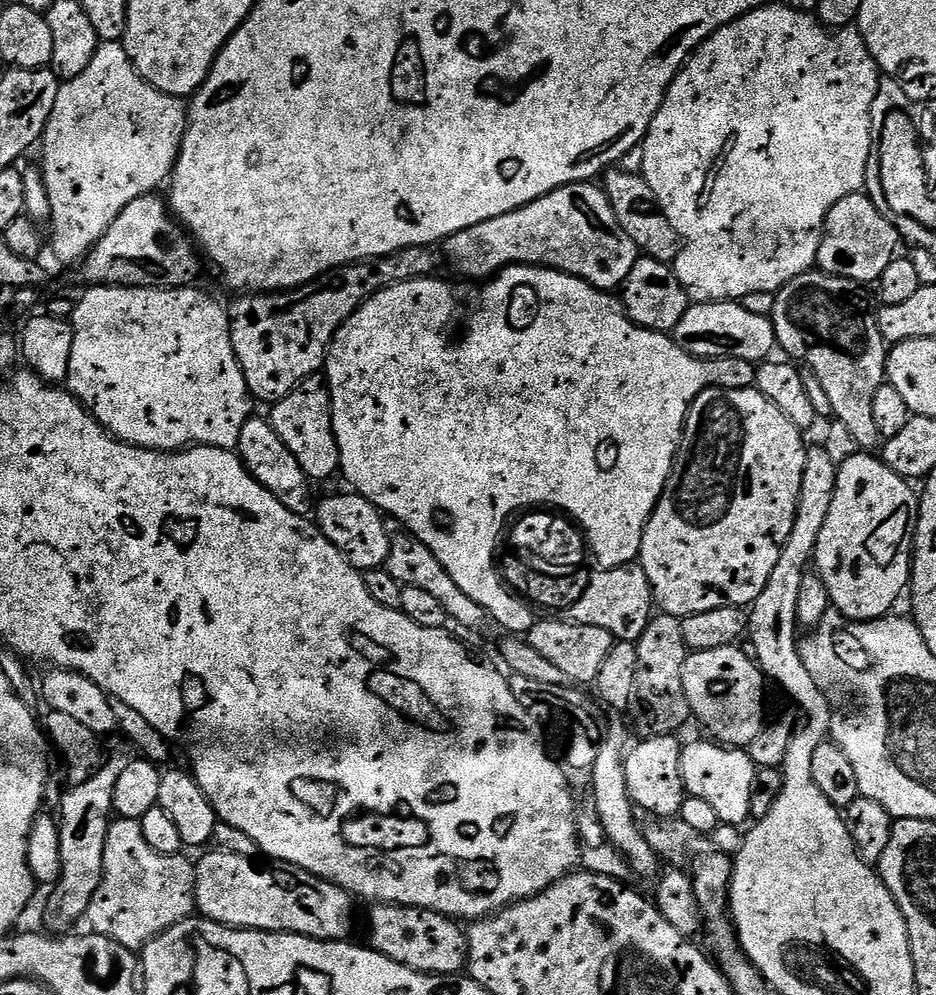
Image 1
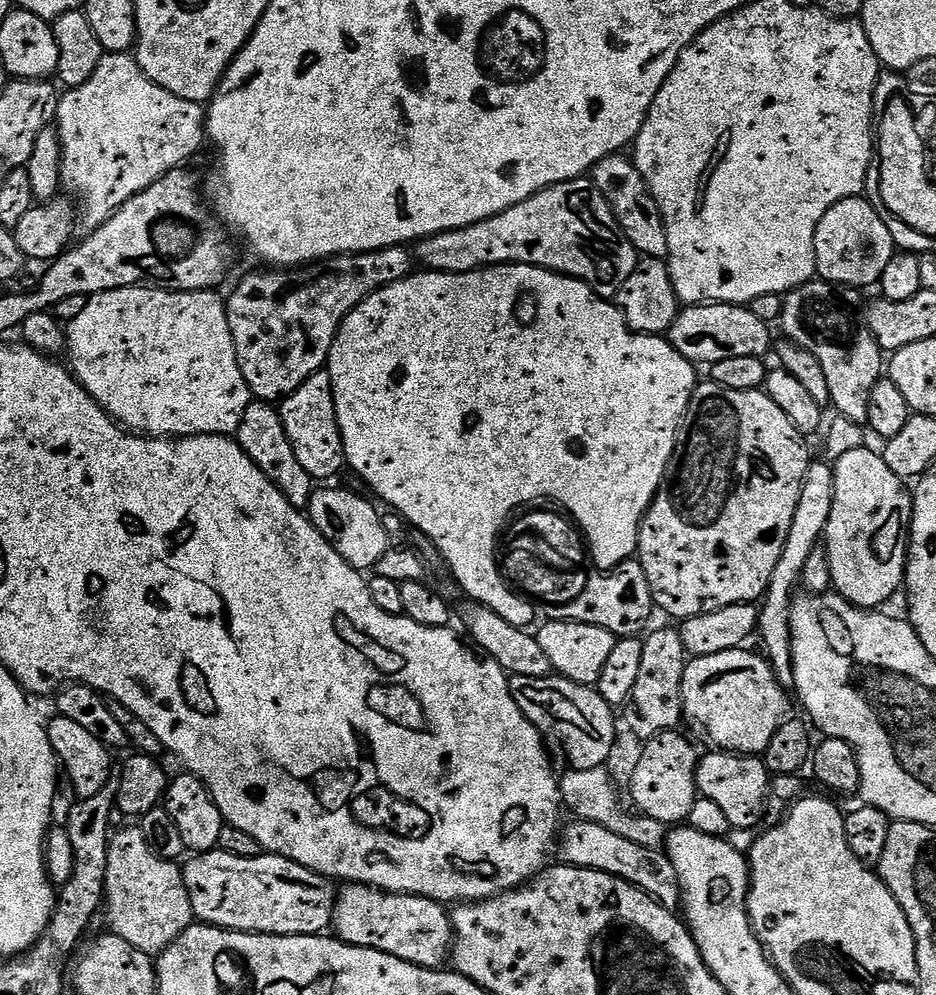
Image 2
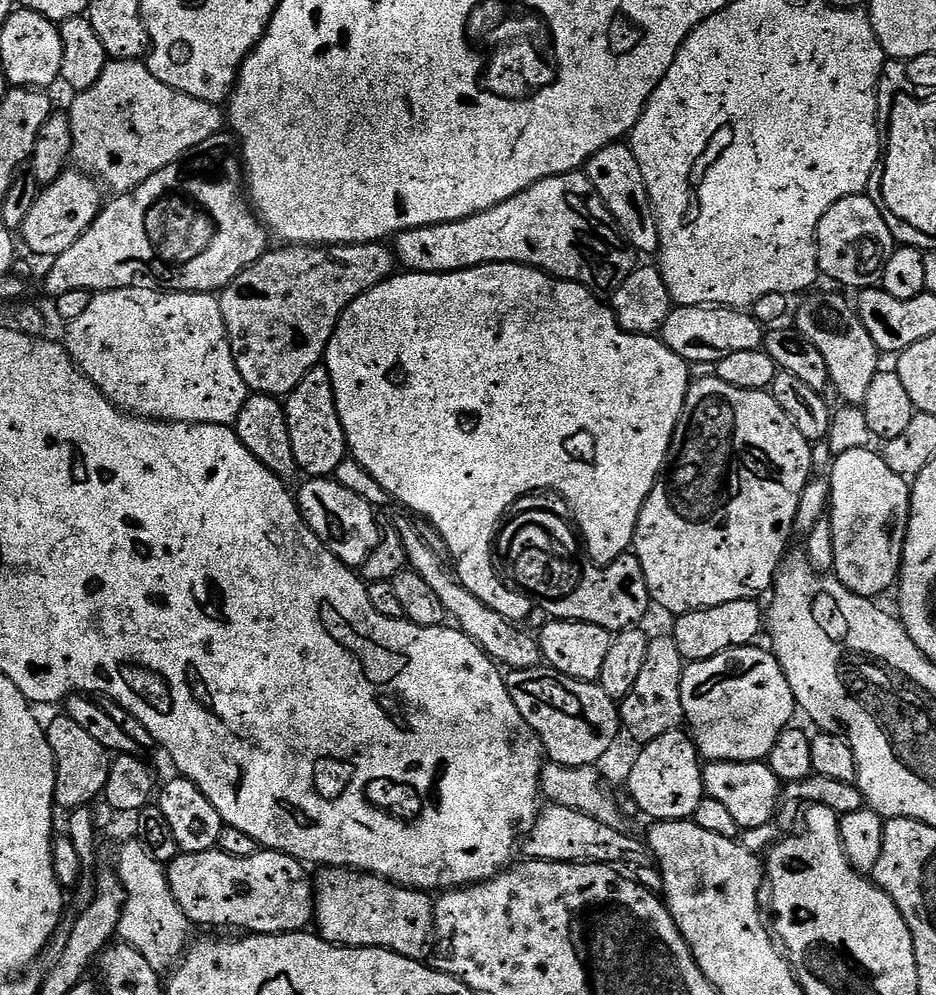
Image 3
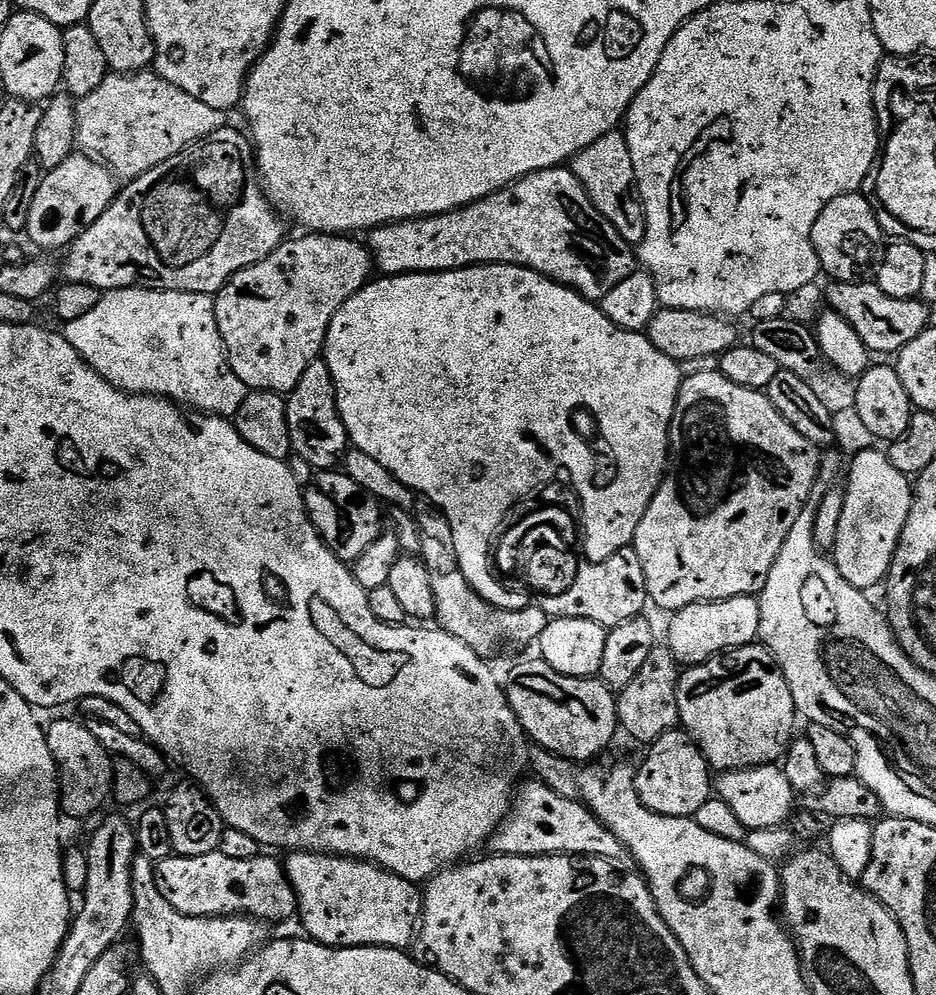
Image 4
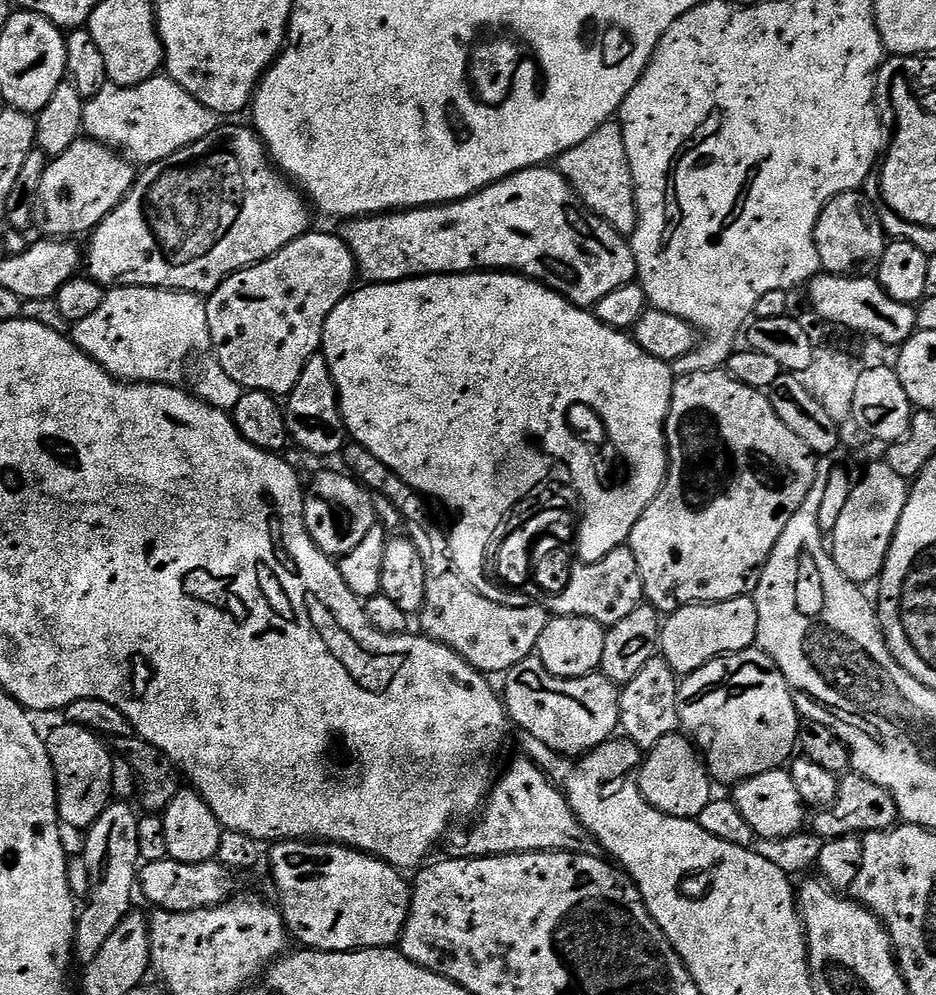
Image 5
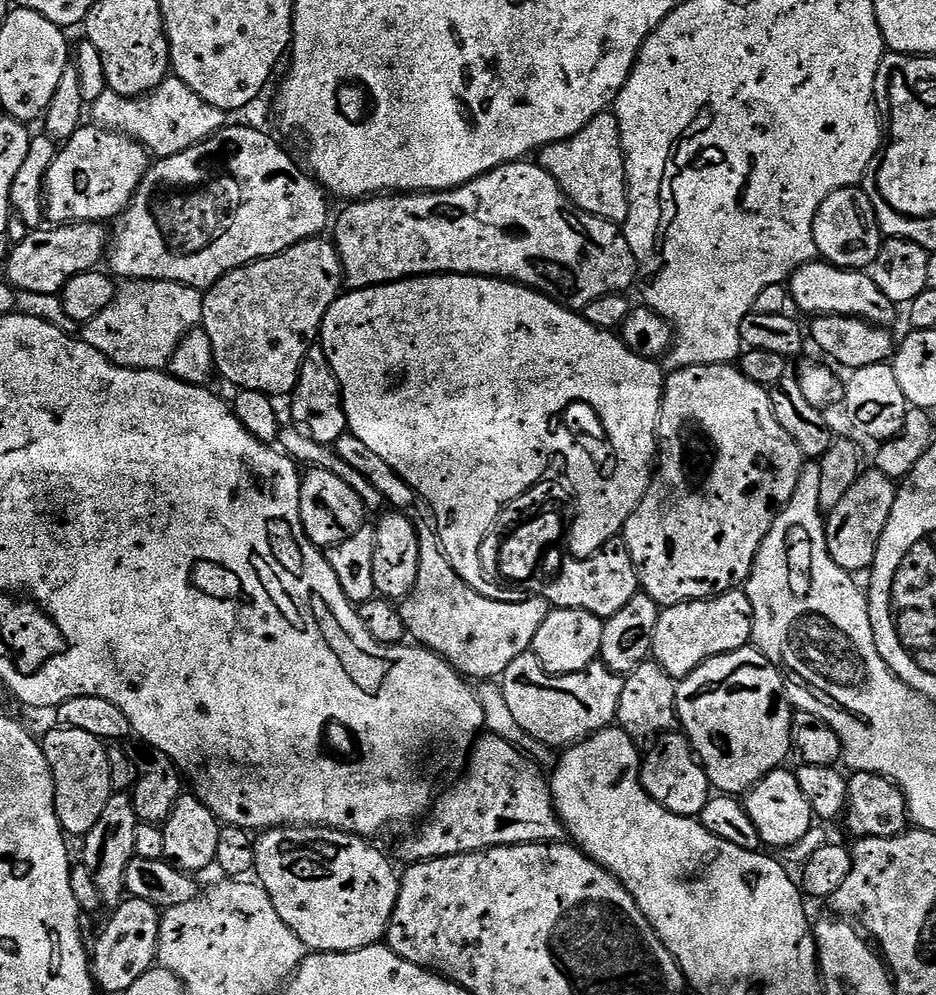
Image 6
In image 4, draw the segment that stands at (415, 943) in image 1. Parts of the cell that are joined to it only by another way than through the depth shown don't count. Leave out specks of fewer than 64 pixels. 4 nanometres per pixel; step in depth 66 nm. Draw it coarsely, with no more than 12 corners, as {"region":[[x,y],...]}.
{"region":[[367,860],[283,861],[307,939],[407,949],[422,892]]}

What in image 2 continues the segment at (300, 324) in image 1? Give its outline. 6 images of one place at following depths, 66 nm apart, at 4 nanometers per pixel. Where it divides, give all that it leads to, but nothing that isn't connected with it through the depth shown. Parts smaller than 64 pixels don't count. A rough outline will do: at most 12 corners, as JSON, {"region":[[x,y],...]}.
{"region":[[395,244],[248,276],[226,296],[236,361],[280,402],[340,323],[413,275]]}

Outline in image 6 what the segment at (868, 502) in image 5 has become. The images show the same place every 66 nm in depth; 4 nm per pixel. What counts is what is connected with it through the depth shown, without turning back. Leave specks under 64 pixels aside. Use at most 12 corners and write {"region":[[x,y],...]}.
{"region":[[861,471],[827,513],[828,553],[867,573],[897,485]]}

